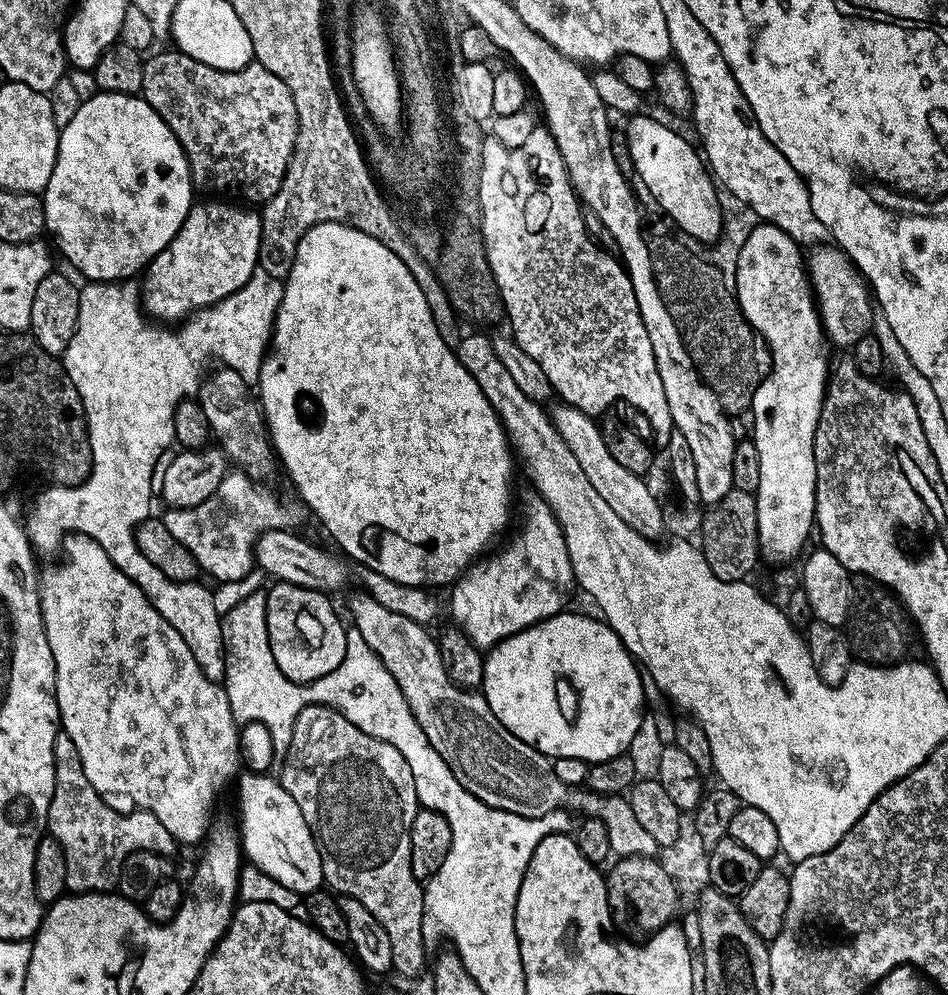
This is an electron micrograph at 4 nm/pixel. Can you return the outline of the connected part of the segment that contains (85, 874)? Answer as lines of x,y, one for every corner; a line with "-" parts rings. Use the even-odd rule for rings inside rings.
63,730
57,731
54,738
54,794
50,798
48,807
47,831
62,846
62,854
66,854
66,886
69,893
113,891
120,883
120,871
126,858
135,852
157,852
170,857
177,855
178,842
172,837
170,830
166,830
166,826
162,826
162,822
154,818
154,814
143,810
132,810
129,816
123,816
120,810
112,807
111,810
104,810
110,816
110,818
104,816
110,828
116,828
112,834
112,838
116,838
116,848
112,850
112,854
108,856
90,854
98,848
88,846
88,854
80,850
78,856
76,846
82,848
82,844
70,844
70,822
76,822
76,828
80,830
80,838
82,838
82,808
84,806
90,808
90,814
92,808
98,808
100,812
94,814
102,814
102,808
109,803
107,799
98,802
101,793
90,794
90,786
86,784
90,784
90,778
86,778
86,770
82,770
82,762
78,758
78,750
74,742
70,742
70,738

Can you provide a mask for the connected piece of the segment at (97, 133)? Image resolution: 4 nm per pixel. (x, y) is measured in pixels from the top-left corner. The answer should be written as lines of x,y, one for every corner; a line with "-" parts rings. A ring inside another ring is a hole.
113,92
96,93
96,96
81,102
78,112
64,128
60,129
60,141
58,142
58,154
54,162
54,174
50,174
50,182
45,186
42,199
44,201
44,222
47,231
52,231
60,252
81,272
88,282
119,282
135,277
141,270
147,269
152,259
175,238
176,231
182,226
182,222
188,217
194,203
194,189
192,187
192,175
188,169
188,159
170,126
162,122
146,101
139,95
127,96
126,94
114,94

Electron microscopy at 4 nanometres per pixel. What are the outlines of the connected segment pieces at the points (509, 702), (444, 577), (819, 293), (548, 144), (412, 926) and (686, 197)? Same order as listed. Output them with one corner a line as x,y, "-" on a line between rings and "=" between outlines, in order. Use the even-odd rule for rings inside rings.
571,610
559,612
495,644
484,658
482,695
490,710
494,710
498,722
502,722
510,734
549,758
561,756
595,762
627,753
632,739
640,732
640,719
646,716
637,661
632,659
612,627
593,616
=
322,222
306,230
302,242
298,242
294,266
284,281
282,302
276,307
270,347
260,367
258,399
268,425
268,439
279,463
284,463
297,494
308,503
321,526
336,539
335,547
345,557
353,556
357,565
372,568
398,583
448,586
463,576
473,561
485,555
484,547
507,526
508,511
512,508
512,460
514,464
514,449
508,442
508,433
494,406
490,406
486,394
482,394
482,386
478,386
470,370
462,366
453,345
442,338
416,274
394,250
382,246
380,238
370,238
370,234
338,222
=
816,246
807,253
806,267
812,290
816,294
820,323
824,325
827,339
848,350
873,331
874,297
868,287
868,281
856,271
852,259
835,246
824,247
828,246
=
537,126
534,134
522,142
517,148
502,146
502,142
488,138
482,146
482,178
481,178
481,214
479,217
479,228
484,236
485,252
489,258
490,270
493,271
497,280
498,290
501,294
503,311
506,320
512,323
511,335
542,366
546,378
552,383
552,391
563,403
582,410
587,416
595,417
596,412
604,414
609,411
611,404
619,400
625,400
632,408
637,408
642,415
648,419
652,432
656,435
655,443
660,446
667,445
670,434
674,430
672,415
670,414
670,402
666,402
666,390
662,390
662,378
658,378
658,366
654,362
654,350
650,346
650,334
646,334
646,326
642,322
642,314
638,310
638,302
634,298
634,286
630,282
627,271
619,259
606,253
592,240
584,228
584,217
582,215
582,204
568,181
568,171
562,162
562,154
554,142
552,135
548,133
547,127
=
311,704
296,715
294,734
290,738
290,750
282,757
282,764
284,764
284,769
278,773
280,785
290,794
290,798
294,798
294,802
298,802
298,810
302,810
302,818
306,818
306,826
310,826
310,834
314,834
314,842
318,846
318,854
322,858
324,884
341,897
357,899
358,902
362,902
362,906
366,906
366,910
370,910
370,914
374,914
374,918
378,918
382,930
386,930
386,934
390,938
392,966
397,973
400,971
404,976
416,976
423,968
425,971
424,951
426,951
426,945
422,934
424,888
421,881
414,878
414,870
410,870
410,826
418,811
418,801
414,790
414,774
410,774
410,766
406,762
406,758
402,758
402,754
398,754
398,750
394,746
390,746
390,742
379,740
362,730
358,730
358,726
354,726
354,722
347,720
336,709
329,708
326,704
=
633,115
627,121
628,152
632,155
632,164
636,167
641,182
660,203
661,210
685,232
685,237
693,236
704,244
718,239
724,228
724,216
720,213
721,193
701,153
694,144
692,149
691,142
683,140
674,129
667,128
662,121
655,120
652,116
644,115

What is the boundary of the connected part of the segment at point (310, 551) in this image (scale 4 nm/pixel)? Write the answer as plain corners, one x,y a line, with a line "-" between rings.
269,527
267,532
261,532
254,545
254,564
257,569
261,568
268,576
273,576
273,581
282,584
297,584
303,588
313,588
325,594
333,594
339,588
344,588
348,584
348,568
343,564
335,551
327,552
324,548
319,548
316,544
311,544
308,540
303,540
300,536
295,536
288,528

